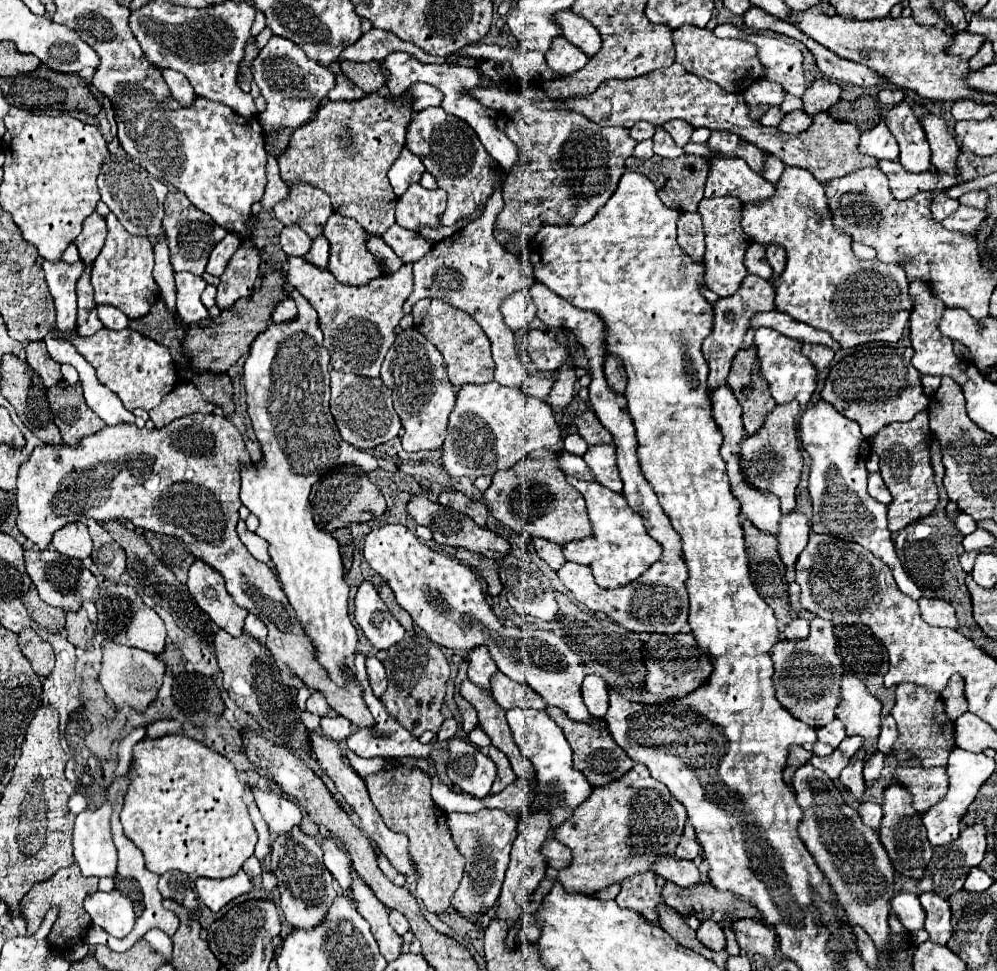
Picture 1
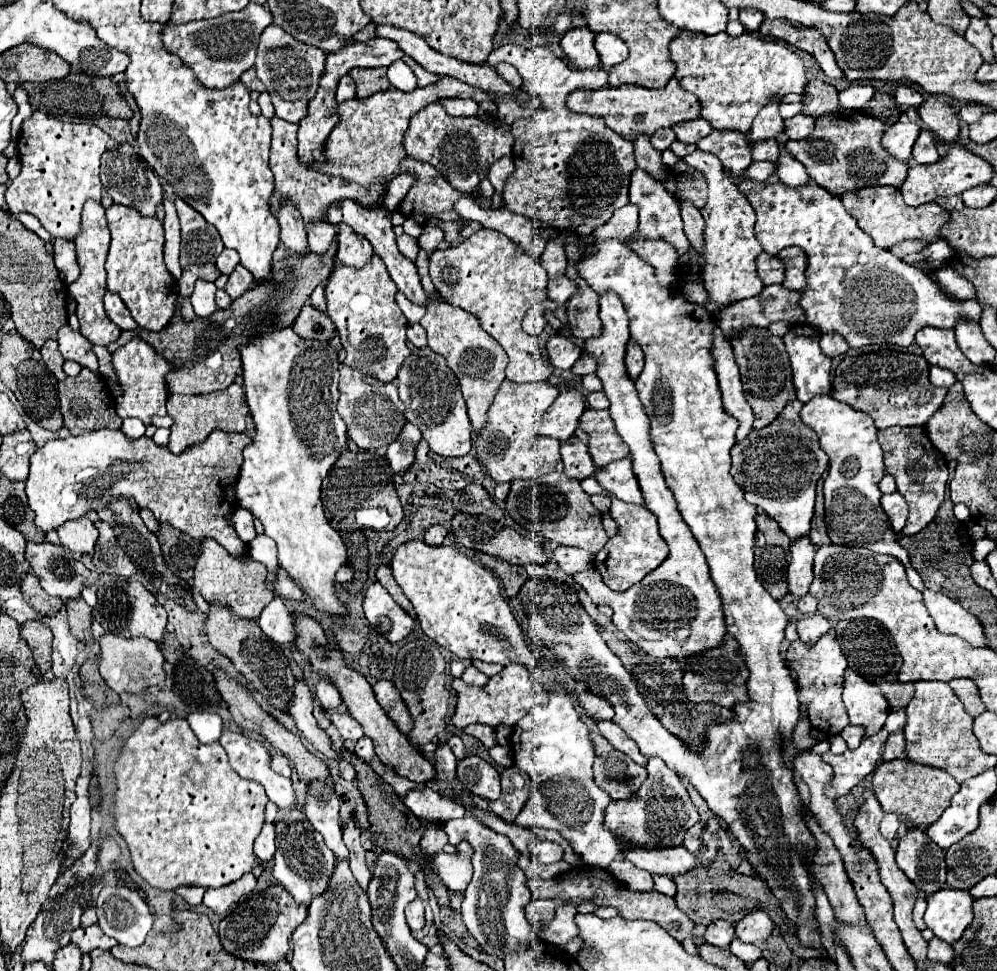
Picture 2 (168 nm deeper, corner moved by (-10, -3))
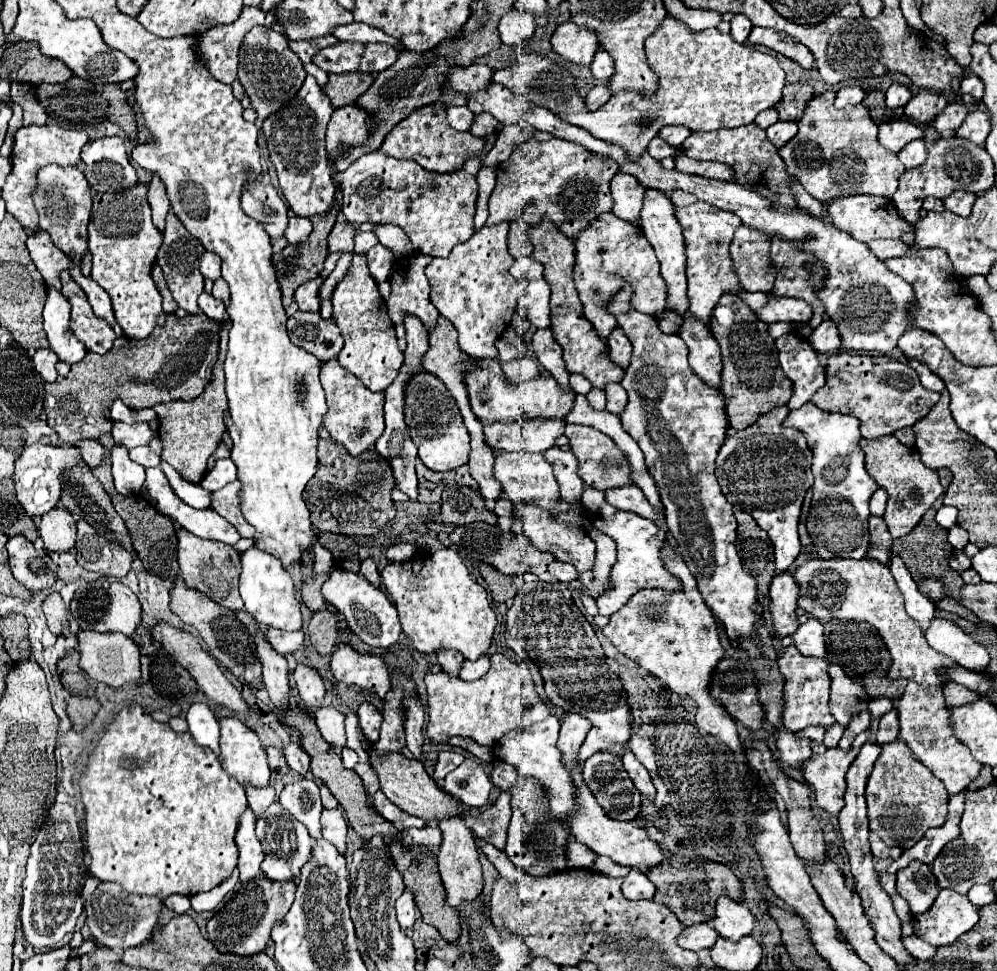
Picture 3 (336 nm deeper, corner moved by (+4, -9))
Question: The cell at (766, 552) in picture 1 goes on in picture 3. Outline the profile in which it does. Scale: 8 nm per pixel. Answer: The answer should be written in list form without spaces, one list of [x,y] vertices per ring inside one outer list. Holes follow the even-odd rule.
[[[737,510],[737,550],[743,560],[743,568],[757,580],[757,590],[767,596],[771,578],[775,576],[773,546],[765,530],[757,526],[753,516]]]

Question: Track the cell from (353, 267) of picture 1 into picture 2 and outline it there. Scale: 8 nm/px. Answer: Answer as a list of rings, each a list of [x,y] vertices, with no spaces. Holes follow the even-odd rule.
[[[337,224],[337,260],[343,266],[351,266],[351,268],[363,268],[371,256],[373,256],[373,246],[369,244],[369,240],[361,234],[357,234],[355,230],[351,230],[351,226],[347,224]]]

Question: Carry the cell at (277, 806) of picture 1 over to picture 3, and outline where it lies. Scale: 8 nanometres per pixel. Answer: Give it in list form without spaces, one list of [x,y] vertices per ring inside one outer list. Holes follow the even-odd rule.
[[[225,716],[219,722],[223,770],[239,784],[249,782],[253,786],[265,786],[269,782],[271,770],[259,736],[233,716]]]

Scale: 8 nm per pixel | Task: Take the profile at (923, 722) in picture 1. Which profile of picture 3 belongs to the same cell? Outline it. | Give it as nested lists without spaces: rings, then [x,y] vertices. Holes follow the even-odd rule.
[[[909,682],[903,696],[895,702],[895,706],[901,724],[899,738],[913,750],[913,756],[921,760],[933,772],[933,776],[937,776],[945,784],[951,796],[963,792],[969,786],[969,782],[979,776],[981,764],[975,762],[969,748],[965,748],[965,744],[961,744],[953,736],[953,728],[949,726],[949,710],[943,698],[943,688],[941,686],[925,688],[917,682]]]

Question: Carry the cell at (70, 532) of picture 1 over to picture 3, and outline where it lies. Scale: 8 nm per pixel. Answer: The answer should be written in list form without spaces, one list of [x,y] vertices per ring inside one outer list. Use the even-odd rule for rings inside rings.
[[[57,504],[53,512],[41,516],[37,530],[45,542],[45,548],[51,552],[67,552],[75,546],[75,520],[63,504]]]

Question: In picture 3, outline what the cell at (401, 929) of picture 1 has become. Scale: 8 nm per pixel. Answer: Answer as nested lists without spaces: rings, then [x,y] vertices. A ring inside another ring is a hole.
[[[405,890],[405,892],[397,898],[395,908],[397,908],[397,920],[399,920],[401,928],[403,928],[403,930],[411,928],[413,922],[415,922],[415,918],[417,918],[417,906],[415,906],[415,896],[413,896],[413,892],[411,892],[411,890]]]

